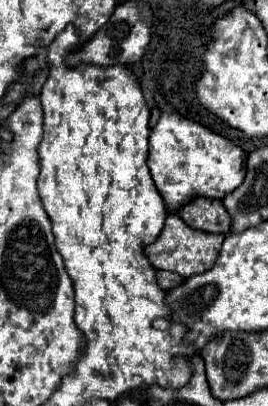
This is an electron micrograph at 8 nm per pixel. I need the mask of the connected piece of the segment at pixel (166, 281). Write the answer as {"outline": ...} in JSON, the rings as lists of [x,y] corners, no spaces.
{"outline":[[[159,270],[159,272],[157,272],[157,280],[159,280],[159,286],[165,288],[165,290],[171,290],[171,288],[175,288],[177,284],[183,284],[183,282],[185,282],[183,276],[173,274],[173,272],[165,272],[165,270]]]}

